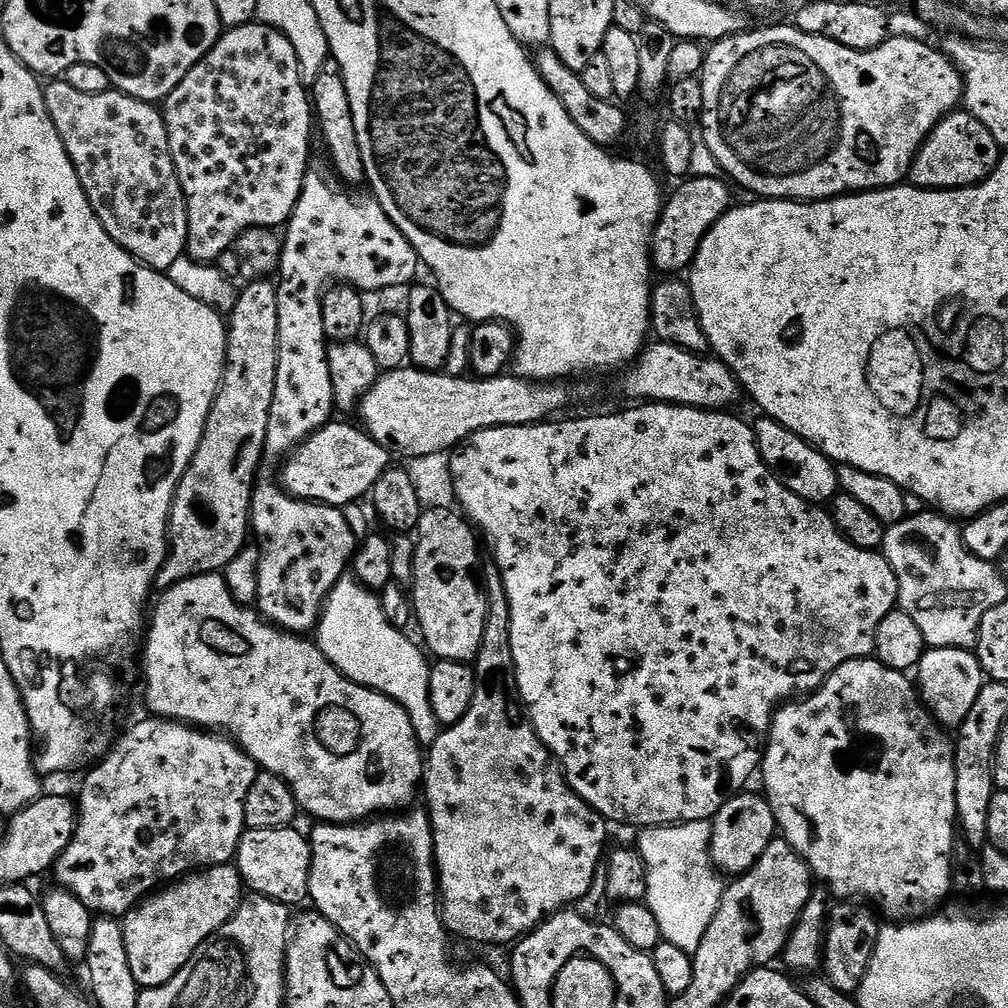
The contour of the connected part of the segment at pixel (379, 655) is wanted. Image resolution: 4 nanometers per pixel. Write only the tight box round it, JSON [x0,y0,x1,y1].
[314,574,442,746]

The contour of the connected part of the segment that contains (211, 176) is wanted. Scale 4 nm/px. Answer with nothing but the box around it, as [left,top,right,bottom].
[162,22,314,264]

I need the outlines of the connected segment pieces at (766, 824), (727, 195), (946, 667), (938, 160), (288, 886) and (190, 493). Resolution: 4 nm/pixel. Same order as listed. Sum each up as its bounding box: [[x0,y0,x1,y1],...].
[[710,790,778,878],[651,176,734,274],[918,648,986,730],[908,110,1002,192],[235,827,312,906],[155,278,278,590]]

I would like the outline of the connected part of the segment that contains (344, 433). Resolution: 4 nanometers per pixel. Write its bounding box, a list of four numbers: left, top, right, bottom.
[282,422,390,510]

